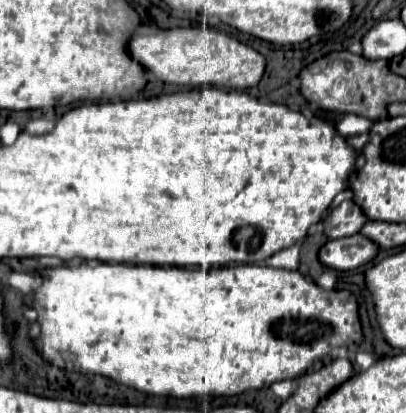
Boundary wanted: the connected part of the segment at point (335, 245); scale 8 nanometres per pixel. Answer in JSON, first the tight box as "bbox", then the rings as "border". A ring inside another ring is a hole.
{"bbox":[319,233,379,271],"border":[[[357,233],[351,237],[331,239],[327,245],[321,247],[319,259],[337,271],[349,271],[357,269],[359,265],[369,263],[379,253],[379,245],[365,235]]]}

